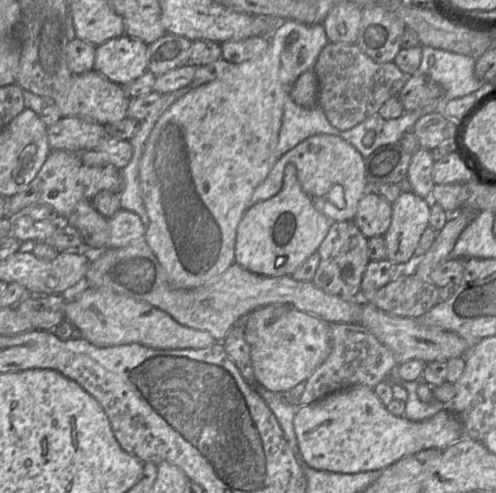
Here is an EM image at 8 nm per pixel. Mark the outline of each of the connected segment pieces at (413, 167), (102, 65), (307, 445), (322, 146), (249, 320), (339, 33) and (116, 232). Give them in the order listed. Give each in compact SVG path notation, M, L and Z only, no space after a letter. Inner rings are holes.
M419 148L412 154L407 179L411 185L411 191L424 199L430 199L435 186L433 166L434 159L430 150Z
M122 35L96 47L94 70L108 80L125 86L148 71L148 45Z
M355 385L341 389L325 397L296 408L294 430L303 462L316 470L343 474L356 474L372 470L384 470L404 457L431 448L446 448L463 438L463 427L458 417L448 408L430 419L414 422L404 416L394 416L380 401L374 389Z
M335 135L311 136L282 155L265 180L253 192L250 205L270 199L281 190L284 169L289 163L295 165L303 191L320 213L334 223L354 221L358 204L368 191L365 159L350 143Z
M267 305L253 310L244 318L243 330L250 347L256 384L279 394L287 393L295 386L305 382L326 360L331 351L330 323L289 305Z
M342 3L333 8L323 25L329 42L356 44L362 21L362 8L354 3Z
M120 209L108 219L107 248L121 248L133 241L144 239L146 229L140 217L129 210Z

